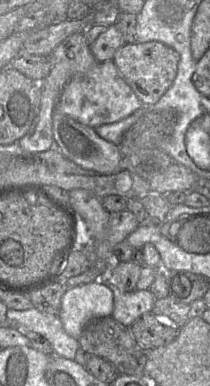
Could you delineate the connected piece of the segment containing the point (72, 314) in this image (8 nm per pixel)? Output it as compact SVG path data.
M91 282L85 285L68 288L62 297L61 309L58 317L68 335L79 339L84 326L92 319L112 316L114 296L112 291L103 282Z

